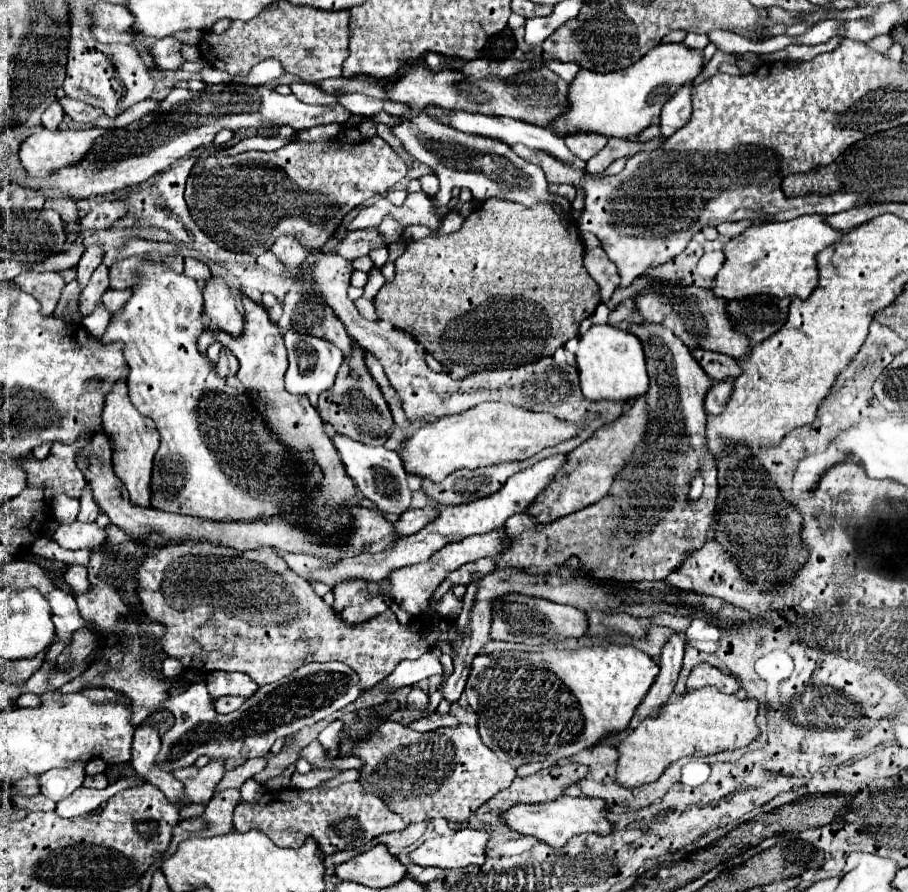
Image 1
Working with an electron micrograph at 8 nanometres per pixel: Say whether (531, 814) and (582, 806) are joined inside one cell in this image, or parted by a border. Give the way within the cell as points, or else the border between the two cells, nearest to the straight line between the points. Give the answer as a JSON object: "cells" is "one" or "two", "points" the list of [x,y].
{"cells":"one","points":[[556,818]]}

